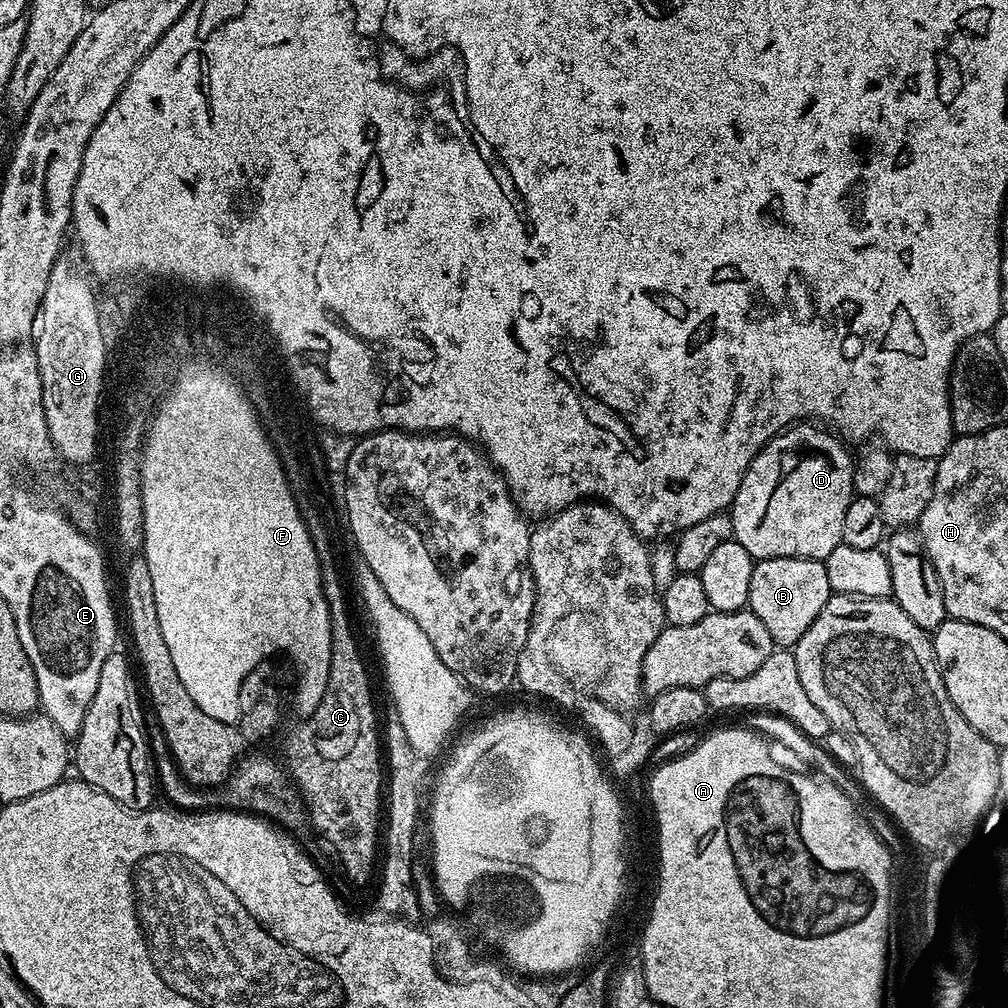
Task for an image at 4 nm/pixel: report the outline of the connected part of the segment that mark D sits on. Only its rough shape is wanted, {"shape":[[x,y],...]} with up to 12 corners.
{"shape":[[797,422],[750,462],[730,515],[753,561],[842,543],[854,456]]}

